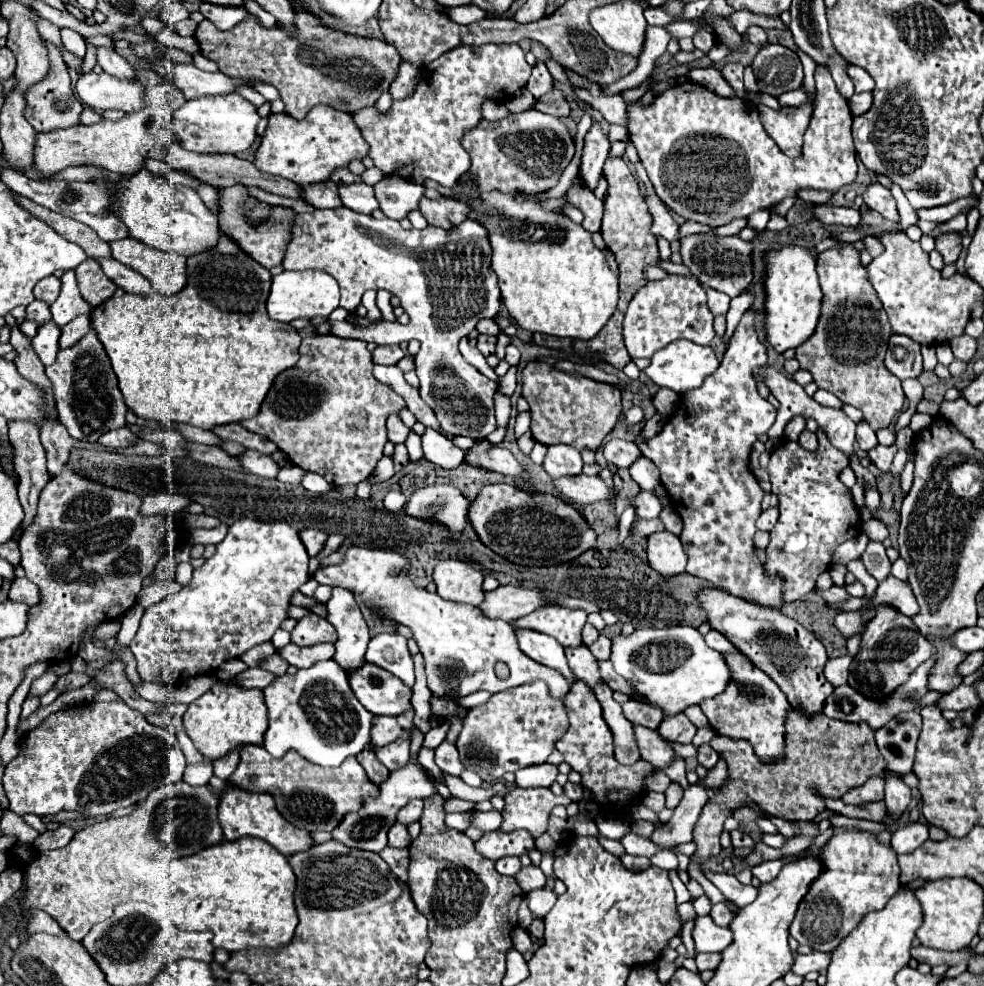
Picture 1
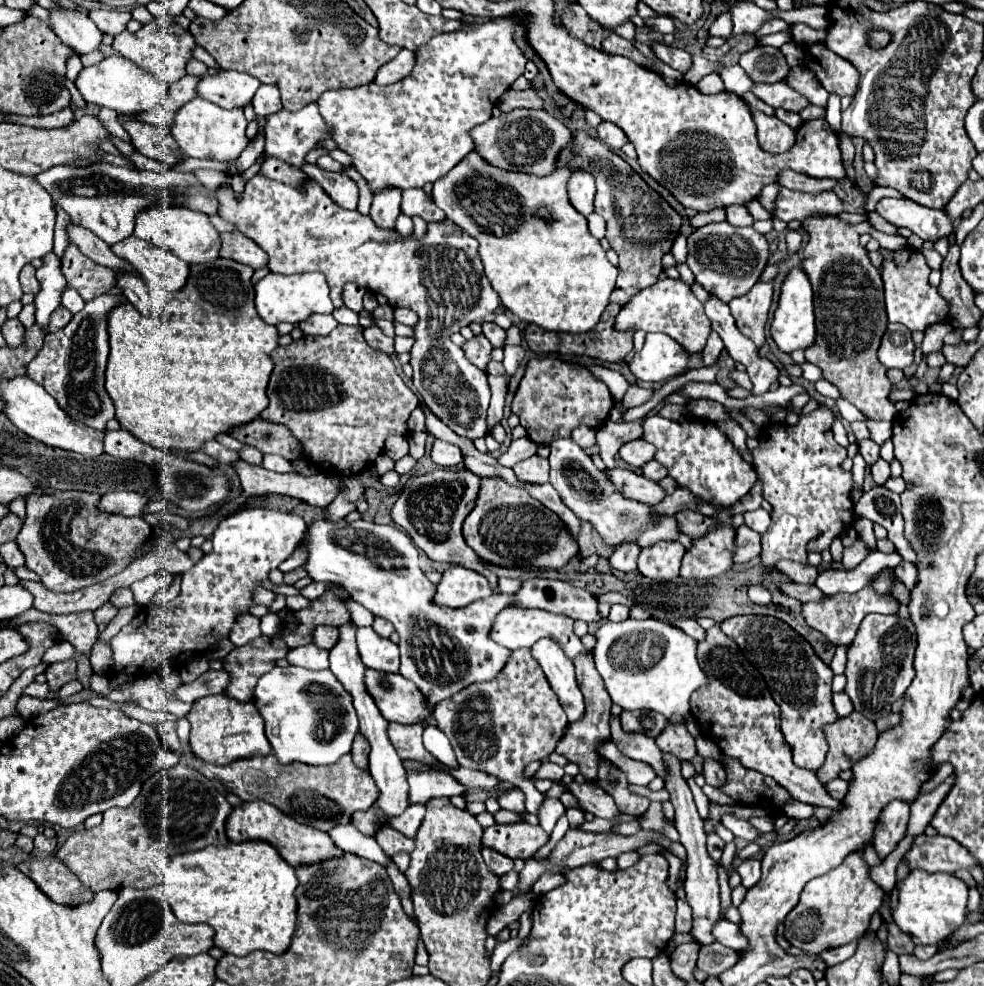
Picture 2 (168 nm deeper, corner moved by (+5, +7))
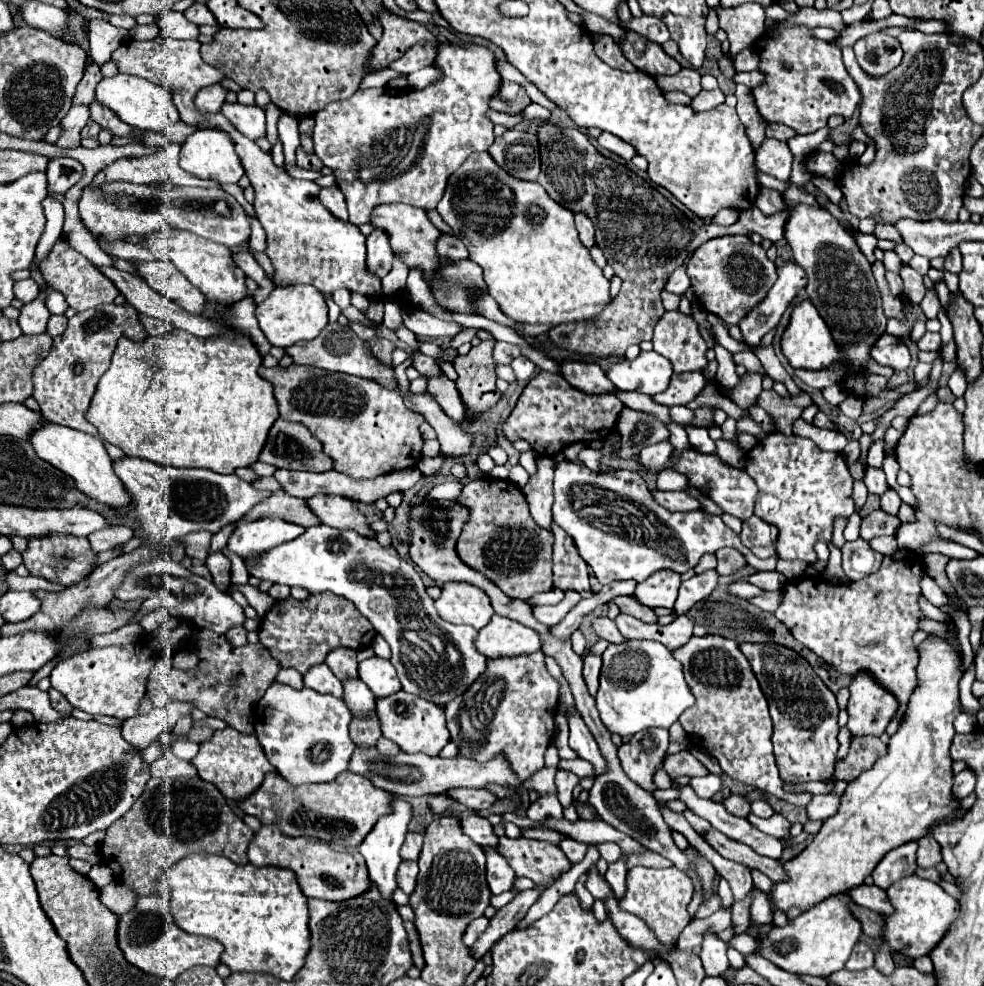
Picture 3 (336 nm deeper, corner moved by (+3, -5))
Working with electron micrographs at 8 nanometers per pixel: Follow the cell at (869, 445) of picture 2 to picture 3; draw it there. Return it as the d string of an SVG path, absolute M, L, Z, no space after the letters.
M867 468L863 482L865 482L867 490L869 490L871 494L875 494L875 496L881 496L881 494L889 488L887 482L885 482L883 470L875 470L875 468Z

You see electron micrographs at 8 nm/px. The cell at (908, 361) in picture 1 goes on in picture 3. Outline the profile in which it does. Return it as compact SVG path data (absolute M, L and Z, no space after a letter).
M881 334L879 340L871 348L871 356L879 364L893 366L895 370L905 370L911 362L909 350L903 346L903 342L891 334Z

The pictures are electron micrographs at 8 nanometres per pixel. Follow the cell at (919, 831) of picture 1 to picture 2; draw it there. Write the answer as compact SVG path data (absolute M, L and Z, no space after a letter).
M949 776L943 784L939 784L929 794L925 794L925 796L917 798L915 802L911 802L911 816L909 816L909 824L907 824L905 836L919 836L919 834L925 832L925 828L929 826L935 810L939 808L941 800L949 792L951 784L953 784L953 776Z

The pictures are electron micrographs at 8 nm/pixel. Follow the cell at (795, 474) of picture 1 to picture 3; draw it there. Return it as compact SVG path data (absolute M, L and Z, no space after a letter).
M771 432L767 434L753 450L745 454L745 472L755 480L759 492L755 496L755 516L763 518L769 524L775 524L779 528L779 538L775 542L777 554L785 560L805 560L805 562L815 562L817 554L813 550L813 544L823 540L831 540L833 532L833 520L837 516L849 518L855 512L853 506L853 478L847 470L845 458L839 452L823 452L813 440L801 438L801 436L785 436L781 432Z

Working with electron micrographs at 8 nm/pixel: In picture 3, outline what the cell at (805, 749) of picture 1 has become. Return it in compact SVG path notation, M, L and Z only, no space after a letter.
M851 738L851 748L845 760L837 762L837 778L851 782L861 772L869 770L881 756L887 754L887 746L879 738Z

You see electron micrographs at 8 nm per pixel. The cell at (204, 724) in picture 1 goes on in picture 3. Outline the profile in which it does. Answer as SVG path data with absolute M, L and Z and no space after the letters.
M231 726L225 730L217 730L211 742L203 742L199 754L193 758L193 766L197 768L199 776L217 786L231 800L243 800L251 796L261 784L267 772L271 772L271 764L263 758L263 750L259 740L253 734L239 734Z

